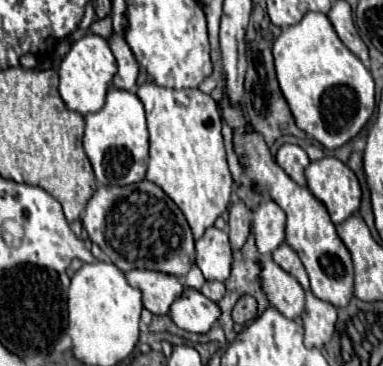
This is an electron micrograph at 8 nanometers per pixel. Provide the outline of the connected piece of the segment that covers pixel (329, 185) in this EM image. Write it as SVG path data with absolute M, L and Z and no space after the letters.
M337 157L311 161L305 169L305 177L307 187L319 201L325 203L335 225L359 211L361 185L355 173Z

